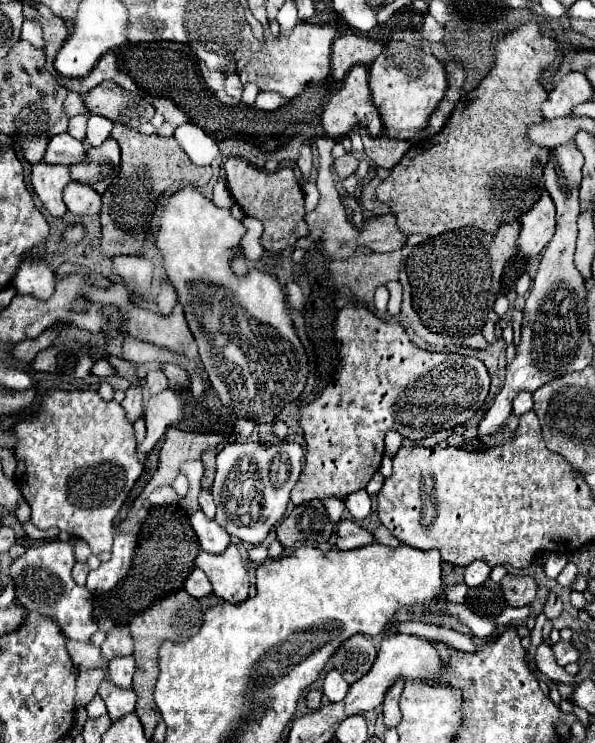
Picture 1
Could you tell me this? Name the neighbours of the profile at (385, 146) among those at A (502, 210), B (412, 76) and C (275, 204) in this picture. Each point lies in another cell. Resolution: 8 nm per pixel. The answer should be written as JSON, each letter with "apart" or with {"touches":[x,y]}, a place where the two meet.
{"A":{"touches":[402,157]},"B":{"touches":[396,138]},"C":"apart"}

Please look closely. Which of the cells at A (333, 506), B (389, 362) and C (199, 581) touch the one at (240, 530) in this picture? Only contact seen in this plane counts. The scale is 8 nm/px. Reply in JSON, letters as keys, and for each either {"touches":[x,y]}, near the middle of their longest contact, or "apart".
{"A":"apart","B":{"touches":[299,476]},"C":"apart"}

